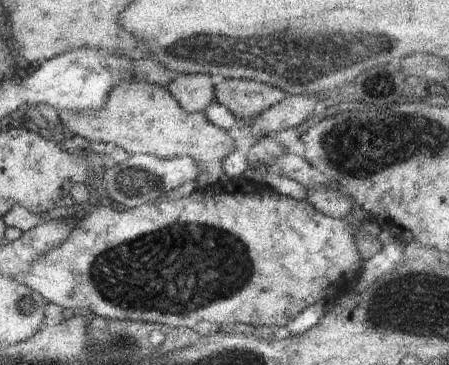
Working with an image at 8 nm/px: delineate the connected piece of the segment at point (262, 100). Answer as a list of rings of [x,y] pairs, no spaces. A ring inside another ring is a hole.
[[[224,79],[215,85],[214,92],[216,102],[226,106],[236,118],[249,120],[252,120],[258,114],[262,114],[278,102],[282,102],[287,97],[287,94],[278,87],[246,79]]]

